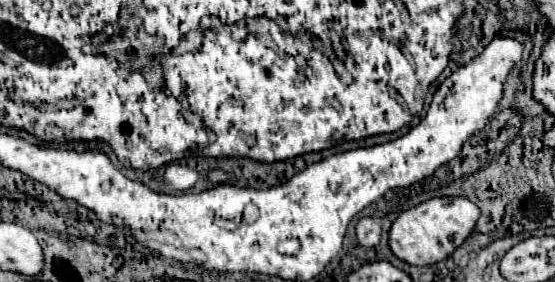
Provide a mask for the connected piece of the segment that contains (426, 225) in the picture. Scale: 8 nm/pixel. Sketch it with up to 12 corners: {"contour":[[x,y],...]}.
{"contour":[[431,198],[405,210],[389,248],[437,264],[473,232],[479,206]]}

